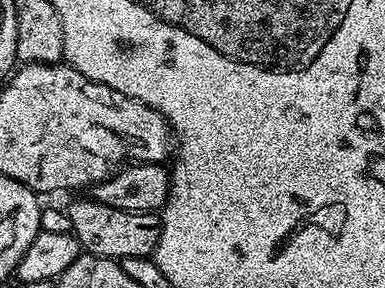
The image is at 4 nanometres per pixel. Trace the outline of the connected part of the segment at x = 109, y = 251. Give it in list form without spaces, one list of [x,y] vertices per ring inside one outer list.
[[[93,198],[75,200],[66,205],[71,231],[79,240],[84,253],[104,256],[122,262],[125,258],[151,256],[161,238],[163,225],[160,217],[153,212],[130,212],[117,210],[117,206],[105,206]]]

